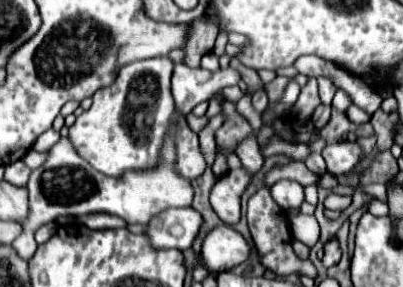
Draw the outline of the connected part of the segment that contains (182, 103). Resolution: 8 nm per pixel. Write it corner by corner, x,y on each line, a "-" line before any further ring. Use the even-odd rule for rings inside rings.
175,65
173,71
173,99
175,111
181,117
187,117
197,103
209,101
221,89
229,85
237,85
239,73
231,67
219,71
205,71
205,69
191,69
185,65

